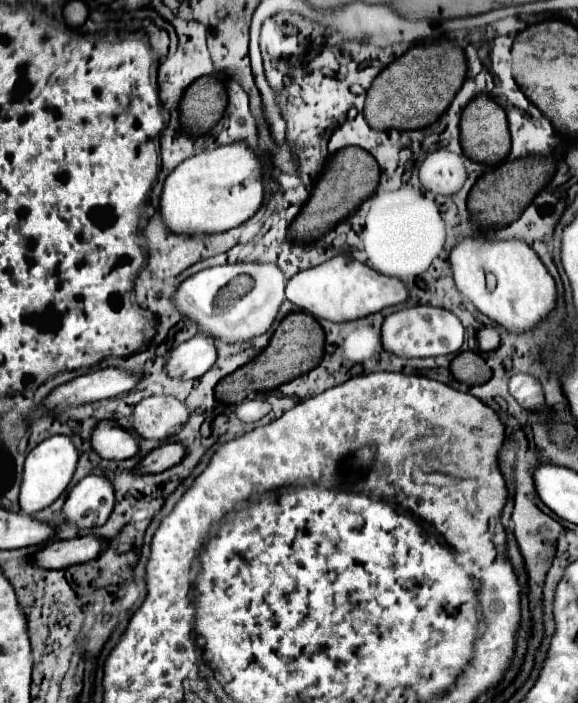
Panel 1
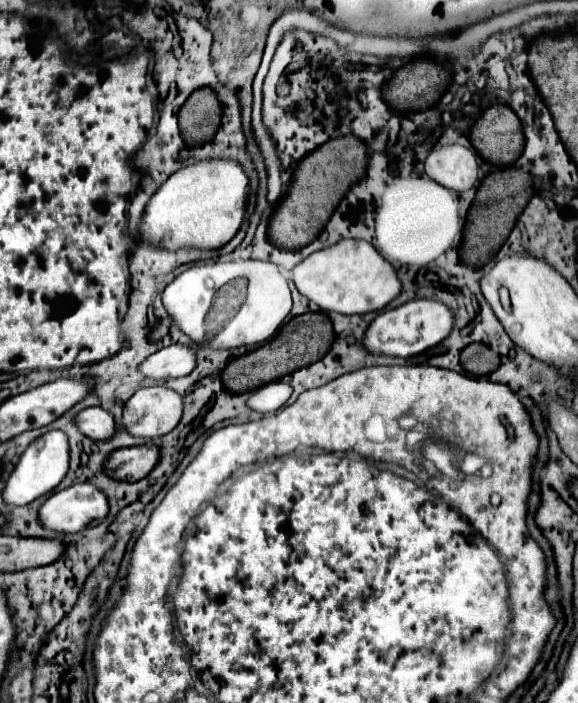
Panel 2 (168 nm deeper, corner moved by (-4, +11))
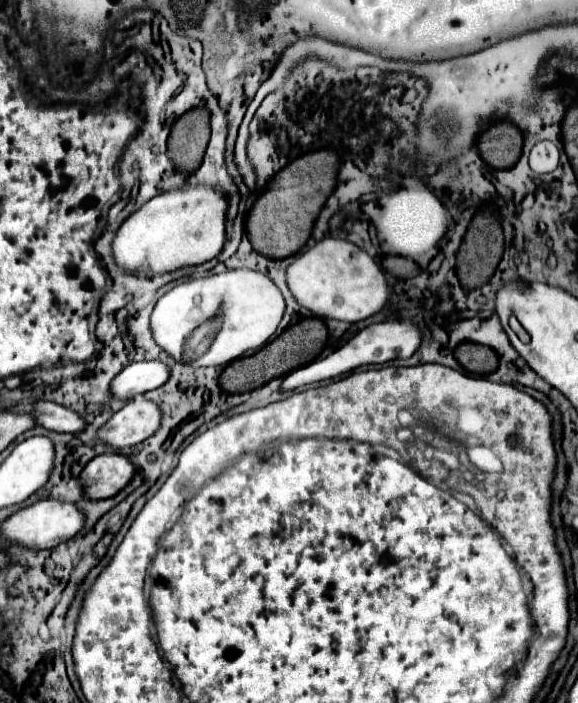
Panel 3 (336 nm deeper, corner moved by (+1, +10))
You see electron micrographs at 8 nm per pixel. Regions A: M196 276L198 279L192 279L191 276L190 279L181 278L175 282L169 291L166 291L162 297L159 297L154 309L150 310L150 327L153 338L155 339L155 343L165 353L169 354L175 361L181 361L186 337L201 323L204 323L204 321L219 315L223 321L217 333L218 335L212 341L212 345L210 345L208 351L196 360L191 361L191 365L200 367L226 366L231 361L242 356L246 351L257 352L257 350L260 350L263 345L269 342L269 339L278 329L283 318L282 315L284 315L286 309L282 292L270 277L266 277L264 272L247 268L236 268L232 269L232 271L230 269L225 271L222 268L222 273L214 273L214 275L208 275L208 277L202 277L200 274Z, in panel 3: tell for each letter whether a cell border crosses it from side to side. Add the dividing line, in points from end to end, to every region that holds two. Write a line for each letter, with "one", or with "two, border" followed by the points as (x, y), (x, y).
A: one

